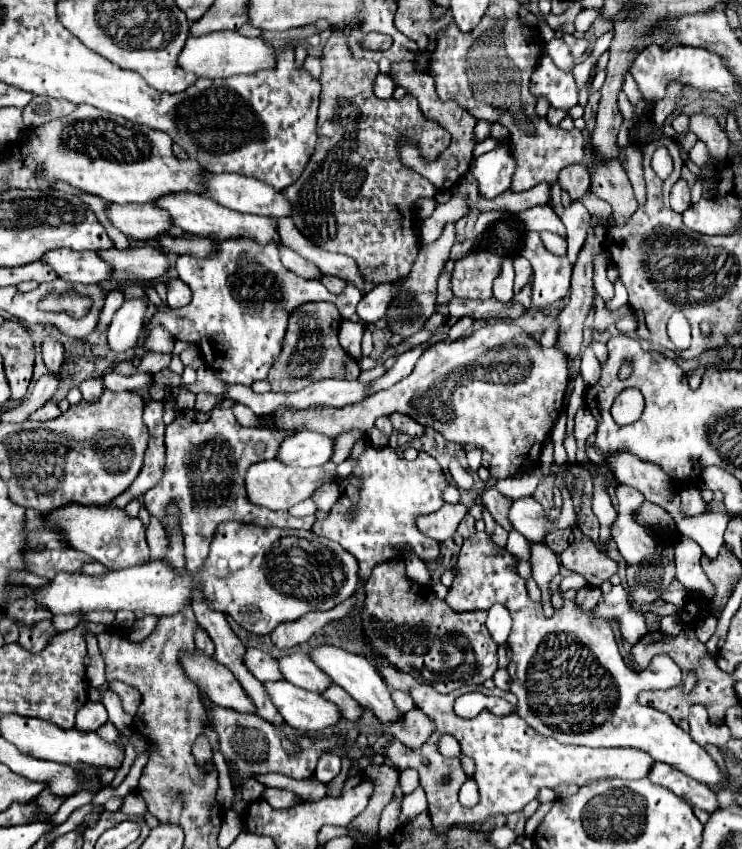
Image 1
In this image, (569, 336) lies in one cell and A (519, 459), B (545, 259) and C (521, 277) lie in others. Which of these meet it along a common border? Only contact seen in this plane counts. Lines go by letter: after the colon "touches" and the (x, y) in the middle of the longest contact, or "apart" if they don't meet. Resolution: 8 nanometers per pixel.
A: touches (563, 352)
B: touches (569, 282)
C: apart

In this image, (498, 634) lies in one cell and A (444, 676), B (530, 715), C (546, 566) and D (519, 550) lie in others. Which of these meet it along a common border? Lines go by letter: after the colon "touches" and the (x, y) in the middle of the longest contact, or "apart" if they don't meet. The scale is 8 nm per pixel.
A: touches (488, 628)
B: touches (510, 615)
C: apart
D: apart

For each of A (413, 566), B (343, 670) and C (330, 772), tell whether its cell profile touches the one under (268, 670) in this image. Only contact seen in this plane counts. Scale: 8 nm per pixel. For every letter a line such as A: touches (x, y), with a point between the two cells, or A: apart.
A: apart
B: apart
C: apart

